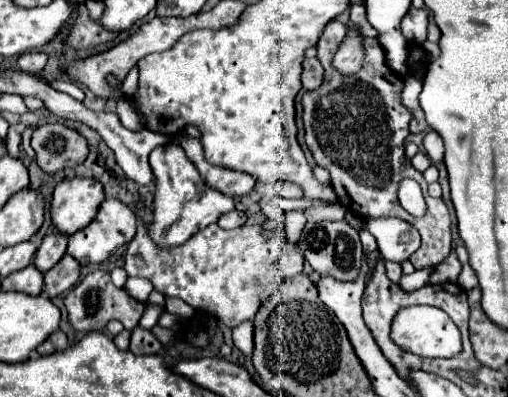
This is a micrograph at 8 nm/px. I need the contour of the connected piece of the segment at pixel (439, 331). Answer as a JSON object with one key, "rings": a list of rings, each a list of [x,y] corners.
{"rings":[[[405,307],[401,309],[391,323],[391,339],[403,351],[421,355],[421,357],[453,357],[461,351],[461,333],[451,317],[437,307]]]}

